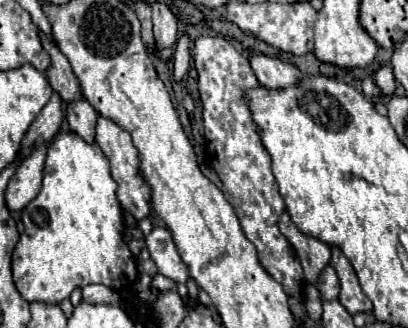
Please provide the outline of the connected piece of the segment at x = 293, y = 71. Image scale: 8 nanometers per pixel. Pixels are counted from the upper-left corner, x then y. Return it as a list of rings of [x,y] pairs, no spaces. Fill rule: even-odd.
[[[248,51],[248,61],[250,61],[250,67],[256,73],[260,85],[266,85],[270,89],[294,85],[294,83],[298,83],[300,75],[302,75],[294,65],[284,63],[276,57],[266,57],[256,51]]]

